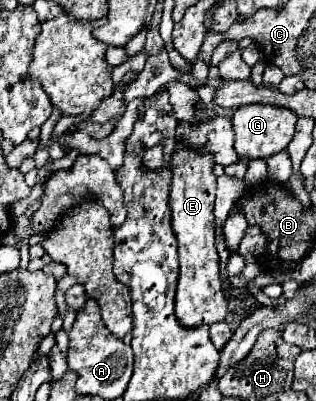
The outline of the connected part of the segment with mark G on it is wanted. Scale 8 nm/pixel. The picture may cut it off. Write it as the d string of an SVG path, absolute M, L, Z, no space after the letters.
M247 104L235 110L231 122L235 130L235 152L241 158L255 160L255 158L269 158L287 148L295 132L297 116L287 108L279 108L271 104Z

